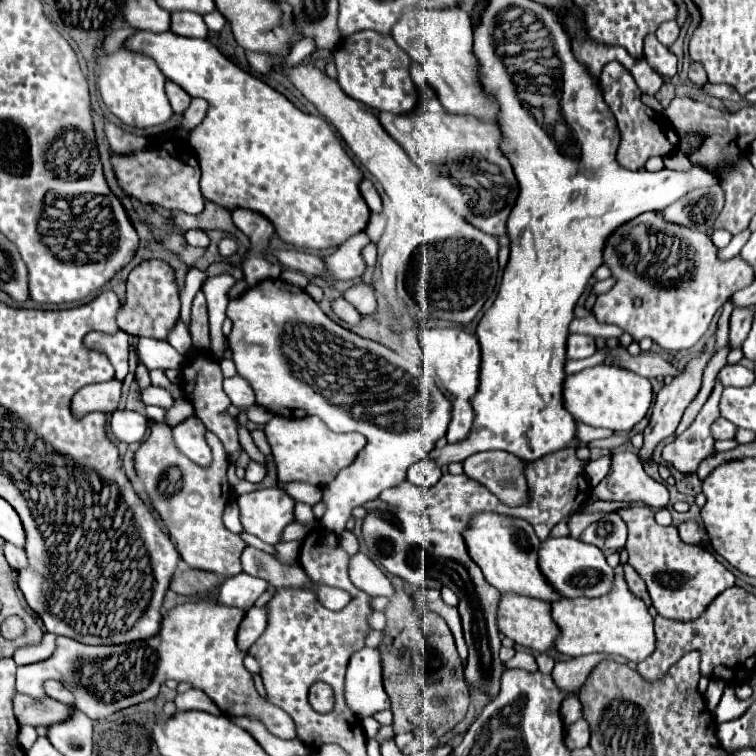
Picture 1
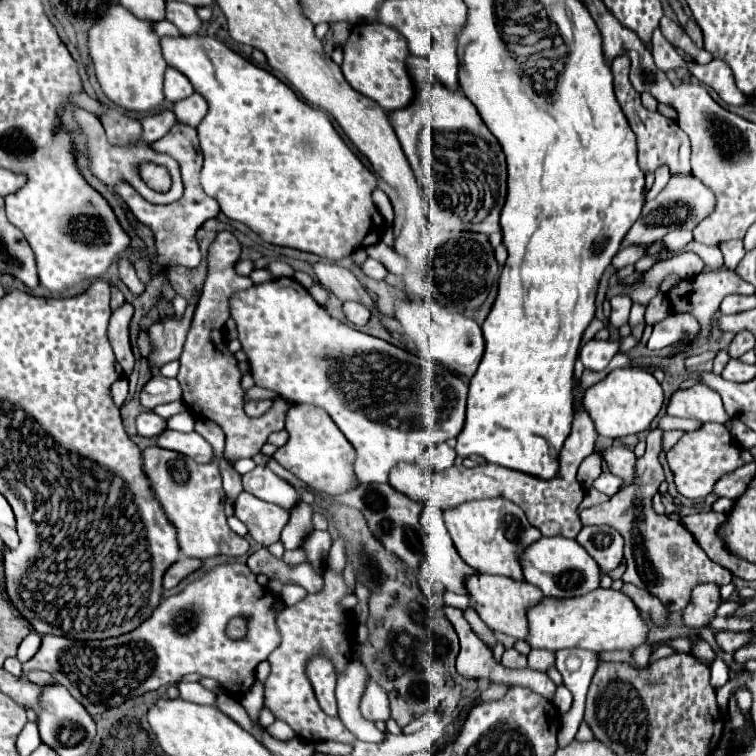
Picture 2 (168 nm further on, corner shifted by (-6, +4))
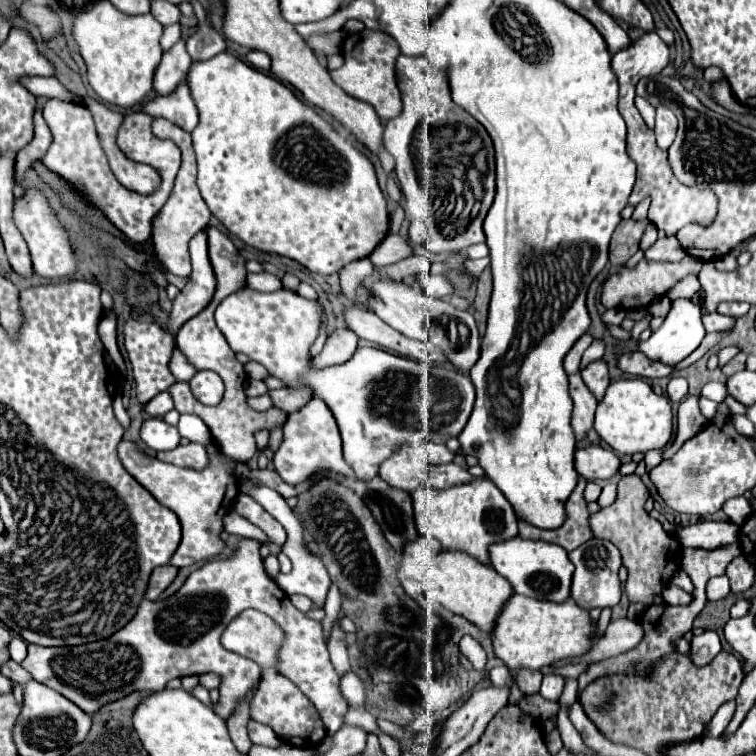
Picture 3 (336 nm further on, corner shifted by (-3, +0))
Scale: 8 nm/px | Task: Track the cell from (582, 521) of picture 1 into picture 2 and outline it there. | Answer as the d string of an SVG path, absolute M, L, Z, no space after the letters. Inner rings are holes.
M654 428L648 432L646 452L636 462L636 480L628 488L614 494L608 502L584 510L580 514L580 520L584 526L608 524L616 528L624 536L624 582L632 582L638 588L644 588L650 594L658 596L670 612L682 612L690 602L694 586L704 582L730 584L732 574L724 566L718 566L716 562L706 558L706 552L698 546L698 542L694 542L694 536L680 522L652 510L650 498L664 482L664 470L658 460L662 452L662 434L662 428Z

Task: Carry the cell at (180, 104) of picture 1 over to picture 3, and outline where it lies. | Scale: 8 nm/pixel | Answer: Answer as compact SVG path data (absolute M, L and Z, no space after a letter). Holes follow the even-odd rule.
M191 28L187 36L183 36L171 50L163 52L163 58L155 68L155 76L153 76L153 90L157 94L171 94L179 86L179 82L187 76L193 60L185 50L185 40L195 32L197 28Z

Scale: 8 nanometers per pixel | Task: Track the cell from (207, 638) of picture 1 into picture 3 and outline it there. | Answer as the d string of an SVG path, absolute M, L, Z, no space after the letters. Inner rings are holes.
M243 538L231 558L211 560L203 568L191 572L185 584L167 600L143 600L135 618L131 618L123 630L115 632L107 640L63 648L43 648L31 644L21 666L33 676L33 680L57 690L87 714L97 712L107 702L119 700L133 690L155 692L163 690L165 684L177 676L217 672L223 682L219 688L219 704L213 710L217 716L227 720L237 710L239 702L261 682L263 670L257 662L225 650L219 638L223 628L237 614L245 608L255 608L289 630L289 638L283 644L287 666L277 666L277 669L311 700L325 722L327 734L333 736L343 726L347 700L341 694L339 676L329 660L321 624L299 612L287 594L279 590L277 582L269 578L259 548L261 542ZM179 656L189 656L191 664L187 668L179 666Z

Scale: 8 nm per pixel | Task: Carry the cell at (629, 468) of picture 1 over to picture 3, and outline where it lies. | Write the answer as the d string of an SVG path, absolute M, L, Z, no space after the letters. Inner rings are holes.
M589 444L577 448L575 452L575 470L589 480L609 480L619 472L619 458L613 450L607 450L599 444Z

